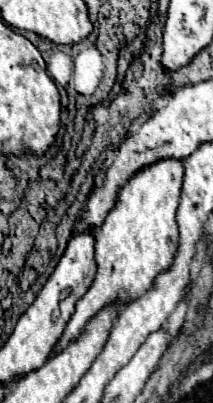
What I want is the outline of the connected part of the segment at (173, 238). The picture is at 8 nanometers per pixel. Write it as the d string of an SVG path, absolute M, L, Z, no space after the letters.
M160 158L154 164L138 170L118 192L116 204L106 216L102 228L96 232L96 264L98 274L92 288L84 294L84 300L76 304L76 312L72 314L60 342L56 344L56 352L64 348L70 340L80 336L82 326L104 306L110 302L128 304L142 296L152 280L172 264L172 256L178 244L176 232L176 208L180 200L184 176L184 160L178 158Z

